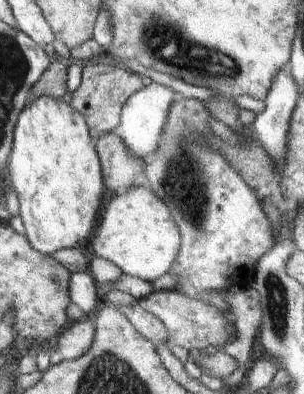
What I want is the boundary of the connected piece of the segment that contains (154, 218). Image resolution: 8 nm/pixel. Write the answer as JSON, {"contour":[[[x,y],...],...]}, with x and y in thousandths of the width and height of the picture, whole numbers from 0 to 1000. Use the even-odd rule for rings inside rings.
{"contour":[[[441,470],[332,525],[293,617],[316,650],[375,668],[405,693],[507,713],[546,698],[592,632],[592,594],[559,536],[484,475]]]}

